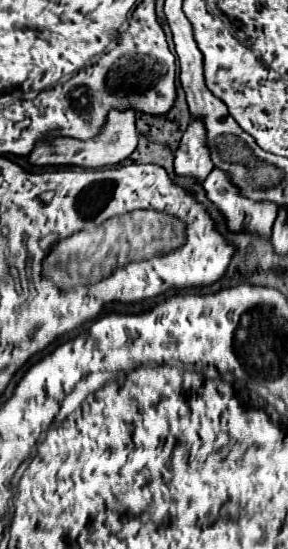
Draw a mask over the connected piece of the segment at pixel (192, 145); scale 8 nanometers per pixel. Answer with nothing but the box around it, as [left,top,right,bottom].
[175,120,213,184]

